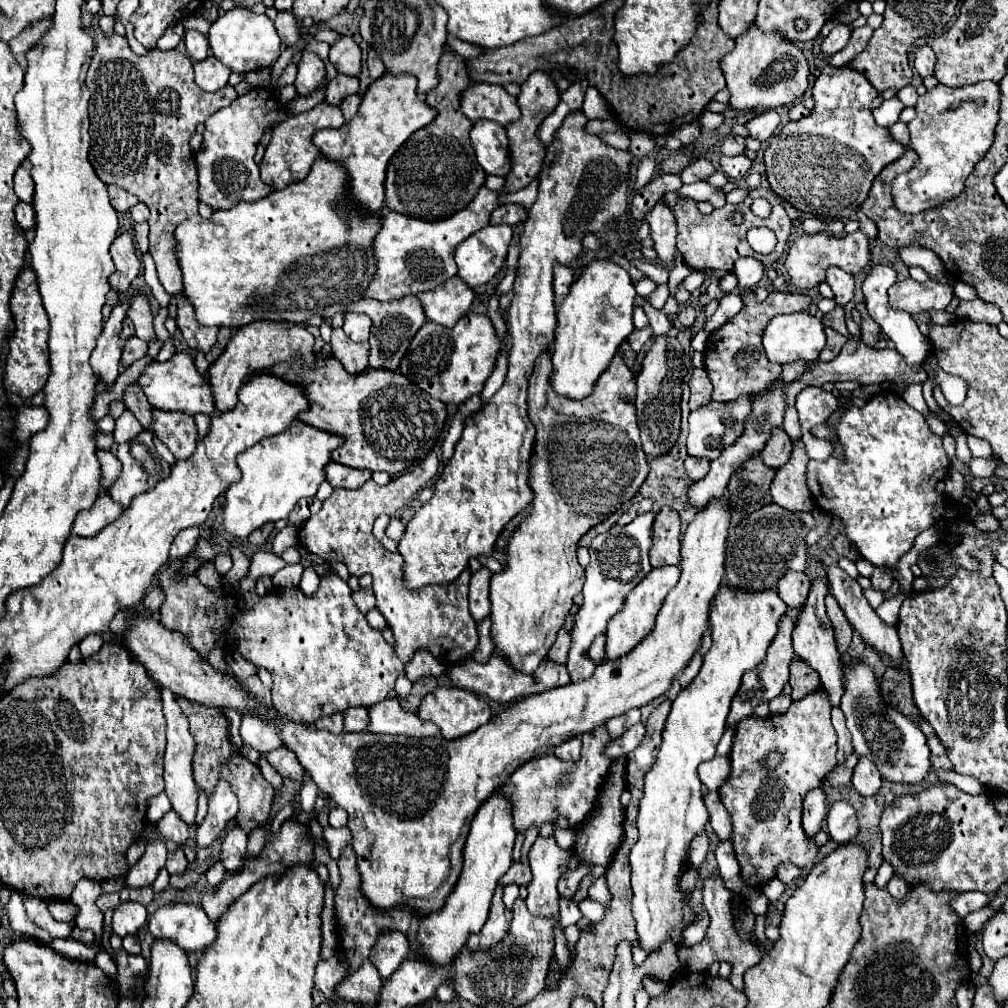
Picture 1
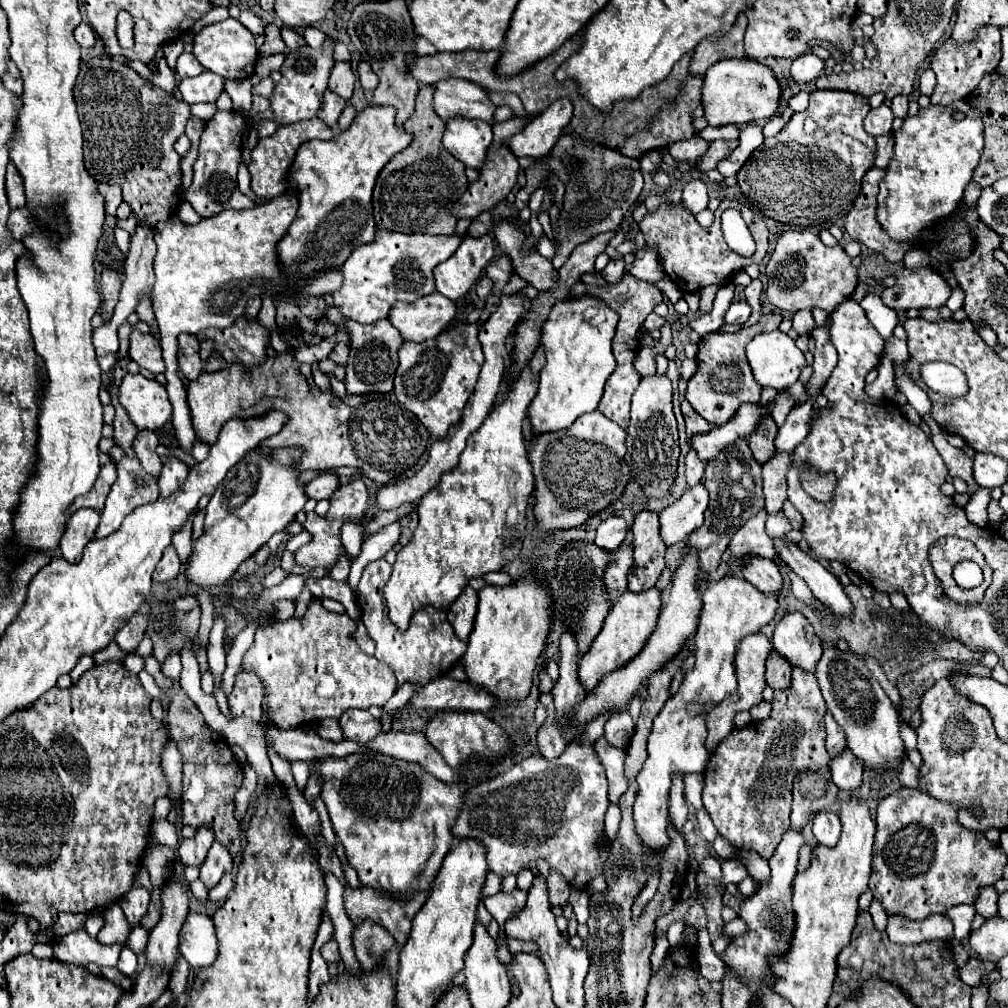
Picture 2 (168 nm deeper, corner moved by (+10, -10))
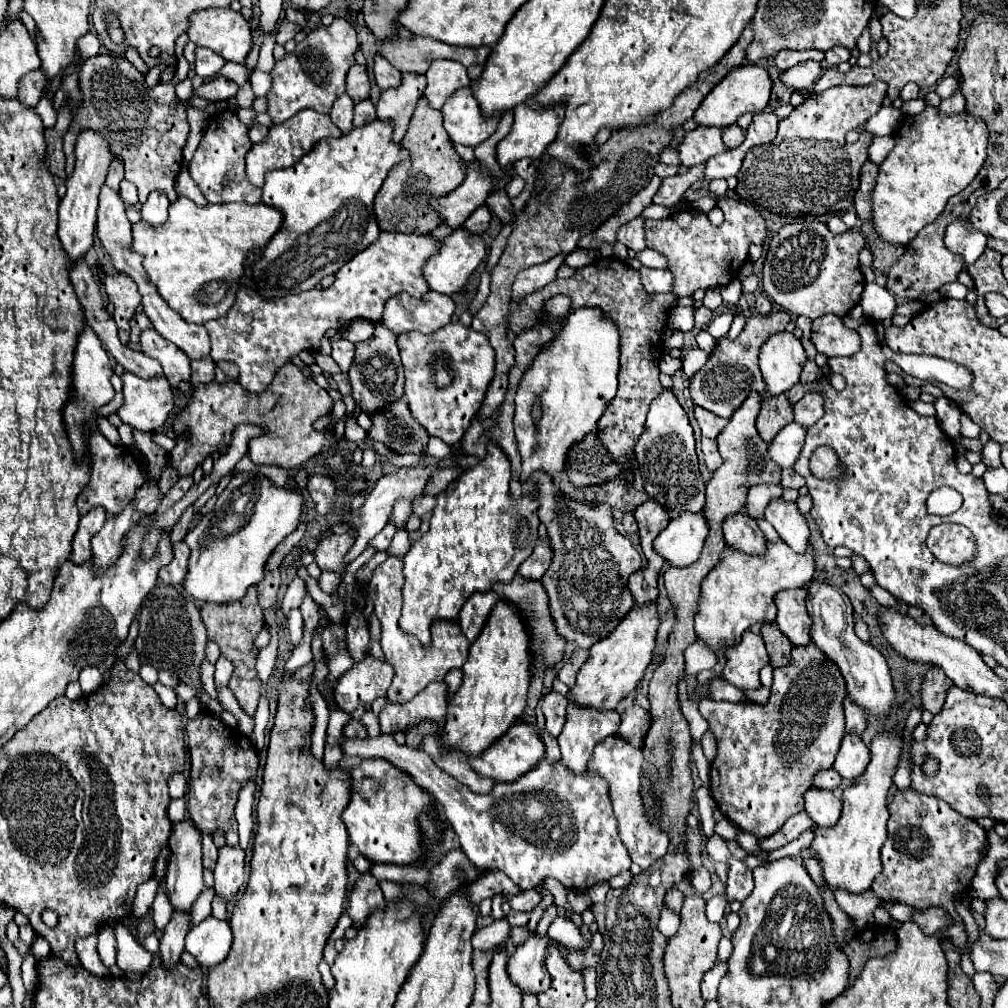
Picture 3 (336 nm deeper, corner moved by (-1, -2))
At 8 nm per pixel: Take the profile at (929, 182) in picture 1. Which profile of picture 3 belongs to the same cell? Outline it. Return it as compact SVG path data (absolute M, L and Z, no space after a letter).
M927 106L917 116L905 116L901 122L901 128L897 132L897 144L885 158L885 162L879 166L879 176L875 182L875 188L871 192L873 202L873 228L877 236L891 244L909 244L921 228L931 224L947 206L947 200L955 194L959 194L963 188L971 184L971 180L977 176L985 162L985 150L987 150L987 126L983 120L969 116L967 112L959 116L945 116L941 118L937 114L937 108Z

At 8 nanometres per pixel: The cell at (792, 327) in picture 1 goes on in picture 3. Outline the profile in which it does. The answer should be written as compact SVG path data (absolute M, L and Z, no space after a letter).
M791 332L773 334L759 352L759 368L771 396L785 394L799 382L807 354Z

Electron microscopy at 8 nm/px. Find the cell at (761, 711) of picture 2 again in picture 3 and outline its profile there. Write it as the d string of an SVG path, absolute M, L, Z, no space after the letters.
M759 686L759 688L755 688L755 690L747 690L747 692L745 692L745 696L747 696L747 700L751 700L751 702L765 704L765 702L767 702L767 698L769 698L769 688Z

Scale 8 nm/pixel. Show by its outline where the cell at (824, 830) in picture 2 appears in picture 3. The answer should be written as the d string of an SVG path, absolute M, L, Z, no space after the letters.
M809 788L803 794L805 812L811 816L815 826L833 826L841 816L841 800L829 790Z

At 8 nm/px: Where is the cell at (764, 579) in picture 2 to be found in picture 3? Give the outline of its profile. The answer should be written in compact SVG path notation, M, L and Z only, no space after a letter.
M737 512L723 522L723 536L731 548L737 548L745 554L765 552L765 536L759 530L757 522L751 520L751 516L745 512Z

